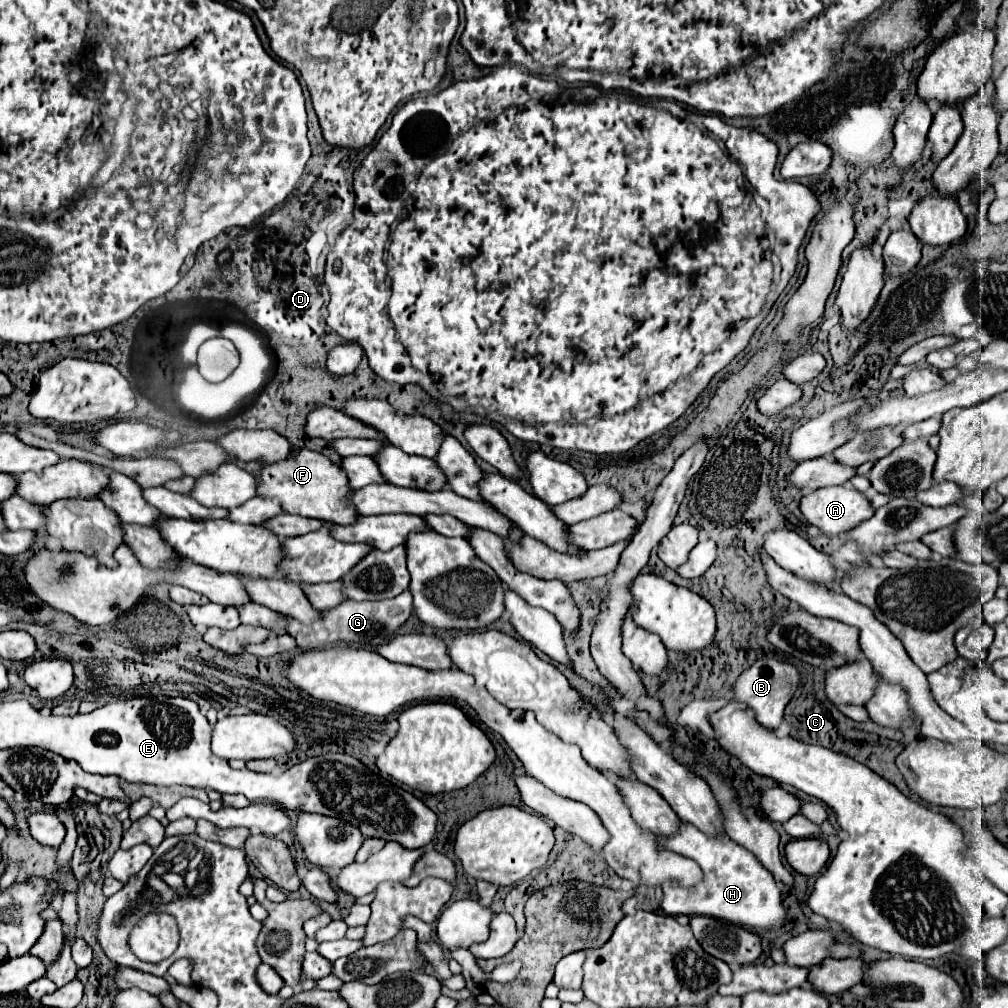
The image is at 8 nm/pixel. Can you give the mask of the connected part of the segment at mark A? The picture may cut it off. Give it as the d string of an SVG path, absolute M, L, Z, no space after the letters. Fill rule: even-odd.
M848 485L824 487L824 489L816 489L808 495L804 495L800 499L800 511L810 525L818 527L826 535L844 535L874 515L872 507L868 507L868 499L860 491L856 491Z

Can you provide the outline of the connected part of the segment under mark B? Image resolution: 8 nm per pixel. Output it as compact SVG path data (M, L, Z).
M762 659L762 661L756 661L750 669L746 669L738 677L738 681L732 687L732 701L748 705L754 711L756 721L762 727L774 731L782 723L784 707L792 699L796 687L798 687L798 669L796 667L792 667L790 663L776 661L776 659Z

